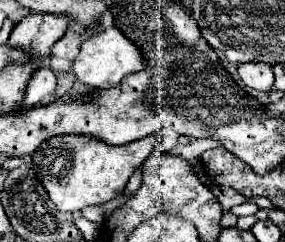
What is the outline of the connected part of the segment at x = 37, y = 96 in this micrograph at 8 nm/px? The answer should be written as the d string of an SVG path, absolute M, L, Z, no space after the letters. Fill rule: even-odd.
M43 66L43 70L39 70L39 74L35 74L35 78L31 78L31 82L27 84L27 94L25 94L23 106L27 106L27 104L37 106L37 104L51 102L55 84L57 84L57 78L55 78L53 70Z

